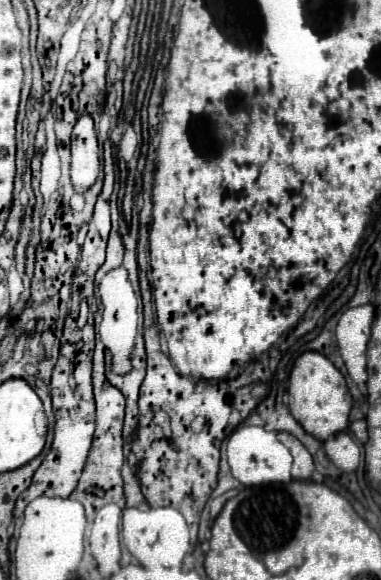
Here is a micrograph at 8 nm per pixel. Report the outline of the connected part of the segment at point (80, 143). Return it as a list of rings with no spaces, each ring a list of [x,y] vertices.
[[[88,114],[80,116],[72,132],[72,186],[76,192],[88,190],[100,174],[98,136]]]

